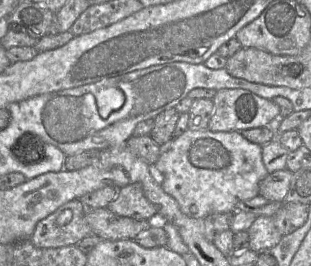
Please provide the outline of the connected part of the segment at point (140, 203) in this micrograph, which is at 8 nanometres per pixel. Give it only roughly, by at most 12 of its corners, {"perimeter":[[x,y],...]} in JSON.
{"perimeter":[[141,184],[119,189],[108,207],[116,215],[149,221],[158,208]]}

